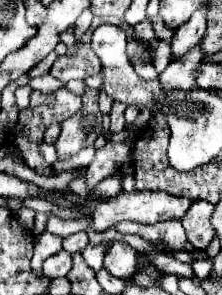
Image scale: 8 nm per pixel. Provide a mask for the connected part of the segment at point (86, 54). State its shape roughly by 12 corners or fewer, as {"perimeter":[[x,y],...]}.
{"perimeter":[[91,31],[75,57],[57,57],[51,75],[63,83],[99,73]]}

